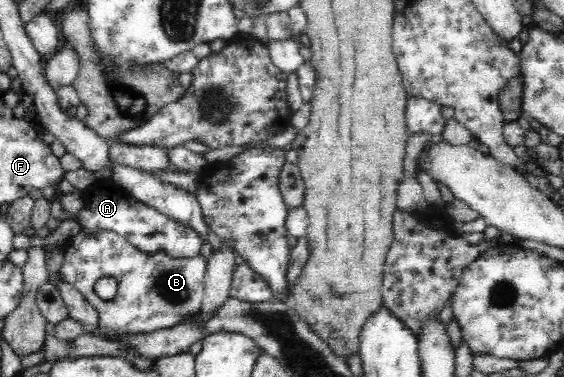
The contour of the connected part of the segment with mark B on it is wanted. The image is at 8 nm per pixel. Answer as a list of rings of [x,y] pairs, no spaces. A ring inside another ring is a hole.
[[[110,230],[96,231],[86,235],[81,231],[69,243],[62,247],[64,261],[59,272],[68,284],[77,288],[99,314],[99,329],[107,338],[118,339],[125,335],[146,335],[162,328],[172,328],[190,312],[200,310],[204,298],[204,277],[206,263],[200,255],[193,257],[169,257],[164,252],[150,255],[138,251],[130,245],[126,237]],[[110,276],[117,280],[117,293],[114,298],[103,300],[94,291],[94,284],[99,278]]]

